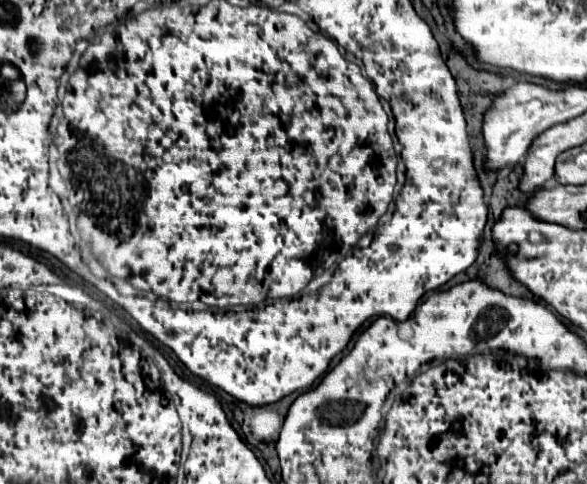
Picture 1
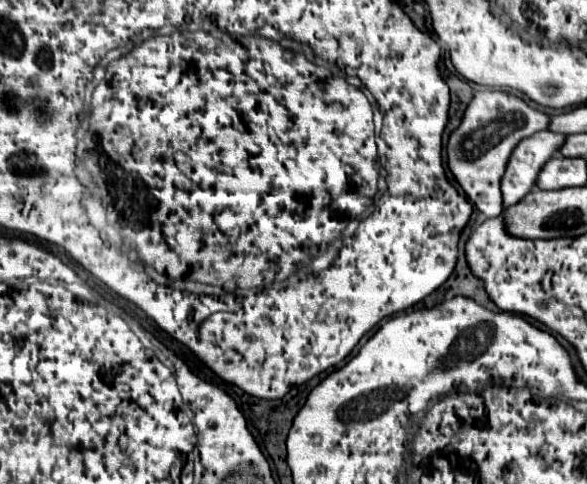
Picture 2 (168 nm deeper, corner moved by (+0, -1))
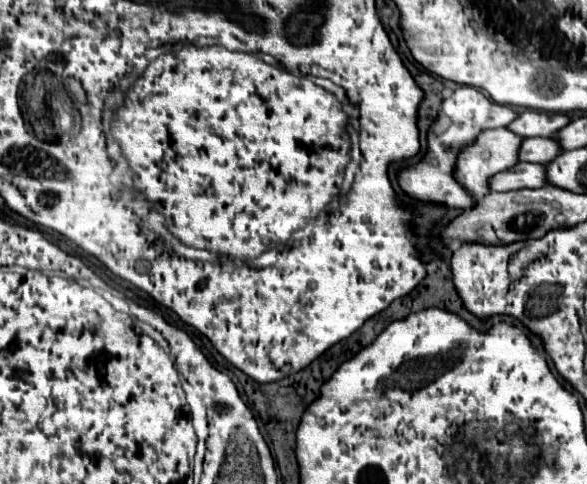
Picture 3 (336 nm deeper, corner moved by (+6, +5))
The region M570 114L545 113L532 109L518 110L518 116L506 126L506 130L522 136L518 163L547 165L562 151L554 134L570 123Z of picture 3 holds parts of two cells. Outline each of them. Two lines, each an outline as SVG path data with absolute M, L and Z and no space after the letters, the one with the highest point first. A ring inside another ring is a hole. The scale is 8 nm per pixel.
M532 109L518 110L518 116L506 126L506 130L514 132L522 138L554 137L554 134L570 123L570 114L545 113Z
M554 137L524 138L519 146L518 163L547 165L561 151L558 140L555 140Z

